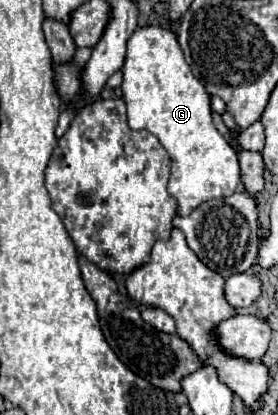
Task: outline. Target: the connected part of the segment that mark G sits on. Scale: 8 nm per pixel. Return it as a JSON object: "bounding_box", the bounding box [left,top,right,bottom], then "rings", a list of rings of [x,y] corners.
{"bounding_box":[123,26,239,216],"rings":[[[147,26],[139,28],[127,42],[127,58],[123,64],[123,100],[127,104],[127,122],[131,130],[149,130],[159,138],[167,154],[171,156],[171,178],[169,178],[169,192],[179,204],[179,214],[189,216],[199,204],[231,196],[237,192],[239,186],[239,162],[237,152],[231,144],[219,134],[211,118],[211,104],[209,94],[205,92],[203,84],[191,76],[187,62],[183,60],[183,52],[179,48],[177,36],[169,30]]]}

